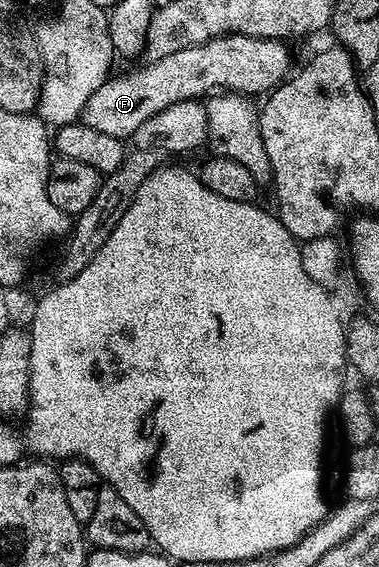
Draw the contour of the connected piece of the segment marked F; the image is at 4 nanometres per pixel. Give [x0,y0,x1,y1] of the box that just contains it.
[81,33,290,139]

